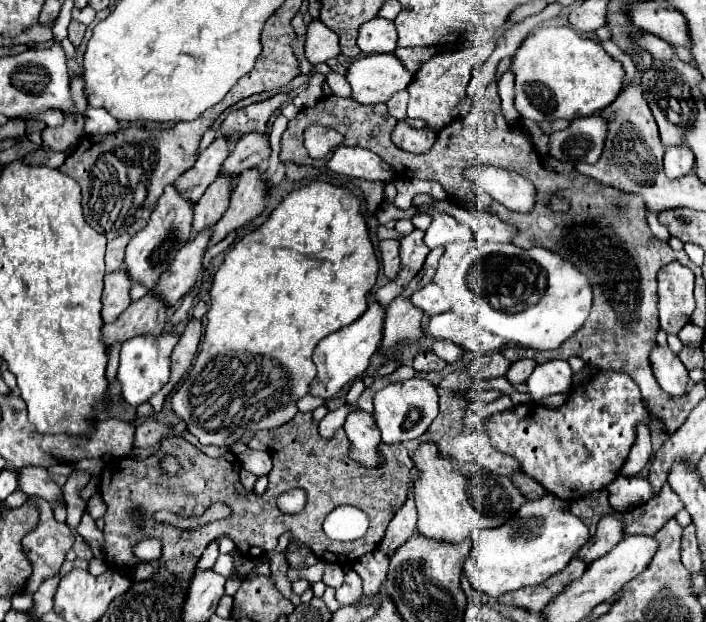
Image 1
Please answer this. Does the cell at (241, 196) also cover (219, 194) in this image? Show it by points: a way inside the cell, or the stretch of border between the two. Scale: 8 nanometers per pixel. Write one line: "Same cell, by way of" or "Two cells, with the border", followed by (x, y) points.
Two cells, with the border (212, 228), (222, 218), (222, 215), (224, 215), (226, 209), (228, 208), (231, 195), (231, 184), (235, 182), (235, 176)

